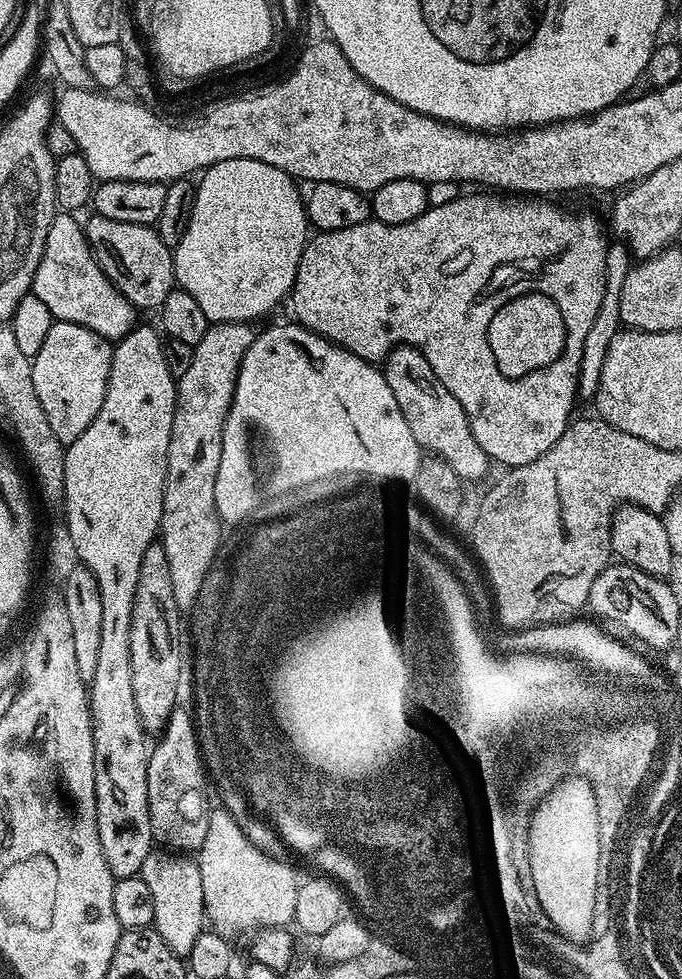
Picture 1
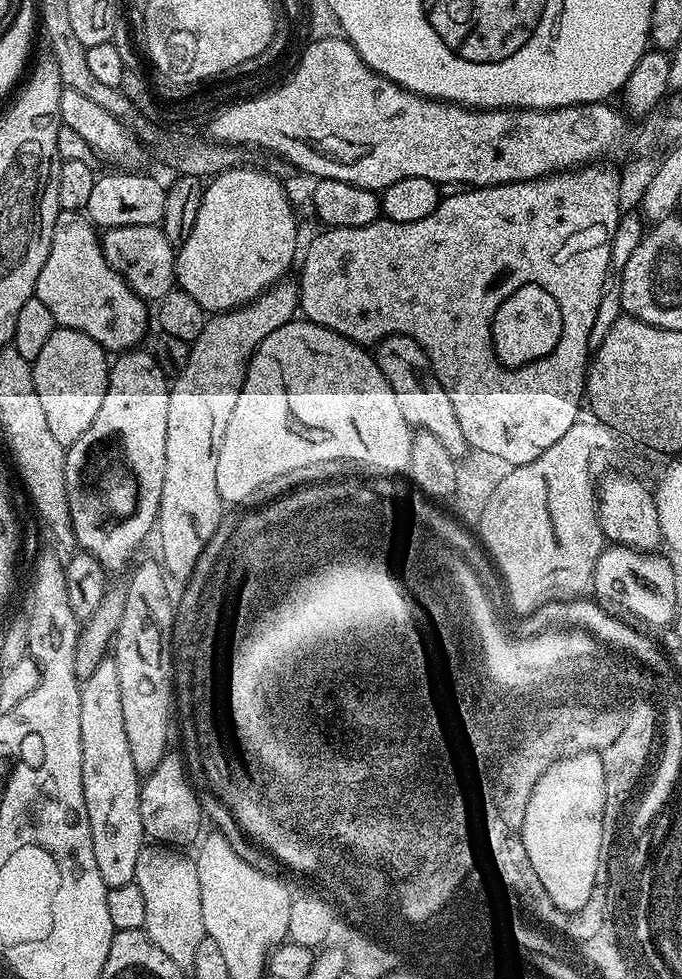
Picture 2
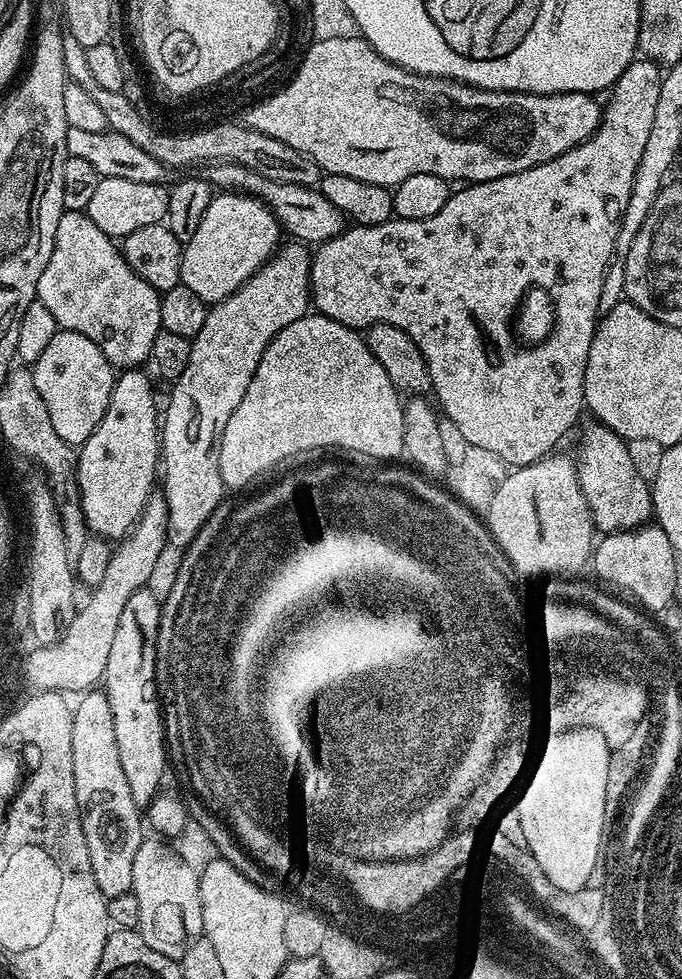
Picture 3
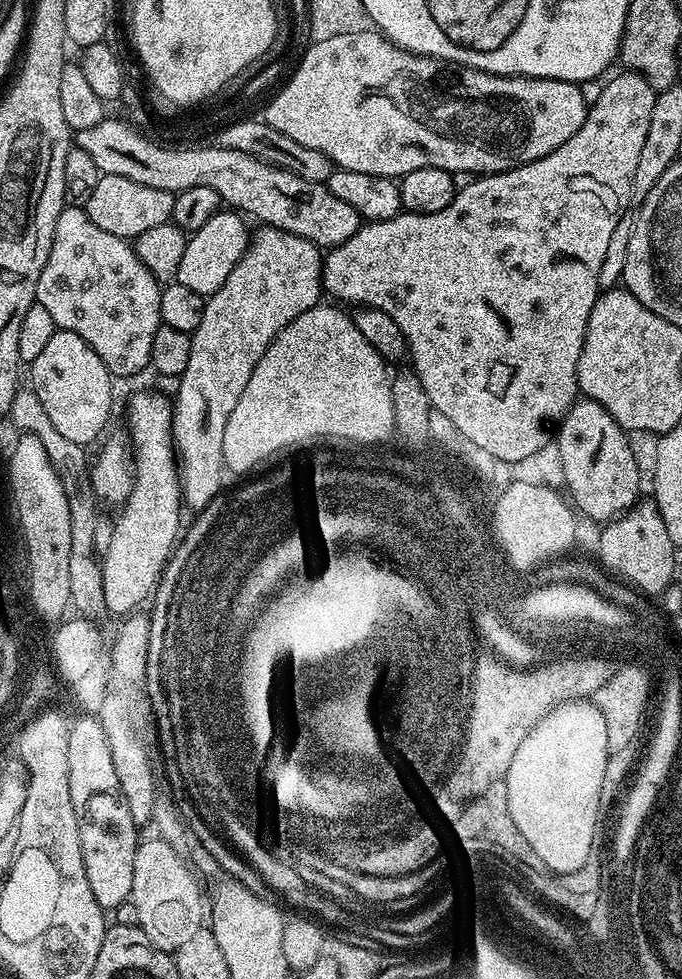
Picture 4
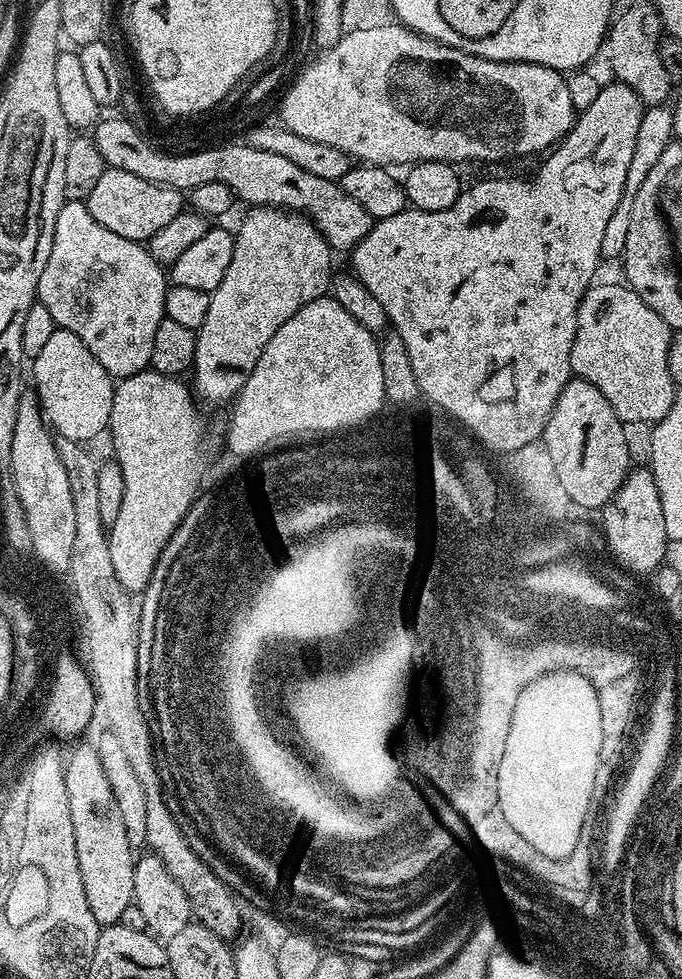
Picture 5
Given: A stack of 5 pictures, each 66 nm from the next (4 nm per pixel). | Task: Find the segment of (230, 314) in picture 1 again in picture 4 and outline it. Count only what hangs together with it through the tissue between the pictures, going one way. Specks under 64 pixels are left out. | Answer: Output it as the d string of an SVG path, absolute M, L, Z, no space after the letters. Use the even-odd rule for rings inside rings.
M235 210L215 212L204 225L187 237L184 253L176 267L175 283L187 286L202 297L209 297L230 278L230 270L238 266L242 254L248 249L249 221Z

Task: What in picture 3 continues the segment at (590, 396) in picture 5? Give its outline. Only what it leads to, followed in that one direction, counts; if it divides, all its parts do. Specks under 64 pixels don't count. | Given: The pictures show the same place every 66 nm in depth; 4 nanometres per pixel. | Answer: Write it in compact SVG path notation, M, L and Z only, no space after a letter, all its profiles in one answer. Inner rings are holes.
M592 422L592 425L585 430L584 433L580 436L580 453L575 453L574 463L576 466L576 481L580 483L580 489L582 494L586 498L586 506L590 511L592 511L592 523L594 525L595 531L600 534L607 534L610 532L629 532L632 528L641 527L653 519L654 513L652 510L652 490L649 484L649 481L646 479L644 481L644 476L642 473L636 469L636 460L632 457L632 452L629 445L625 440L622 439L618 434L614 434L605 424L599 422Z

